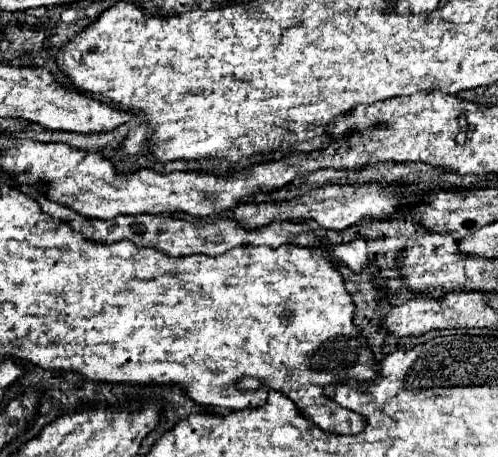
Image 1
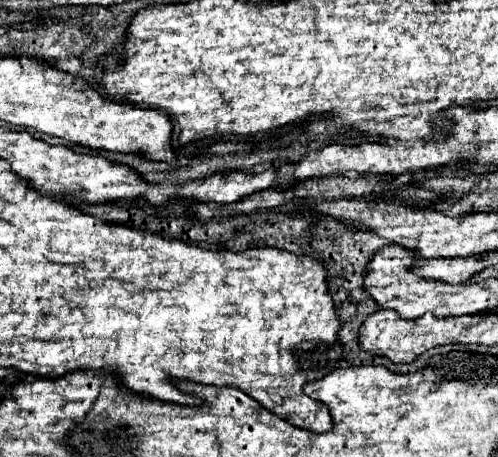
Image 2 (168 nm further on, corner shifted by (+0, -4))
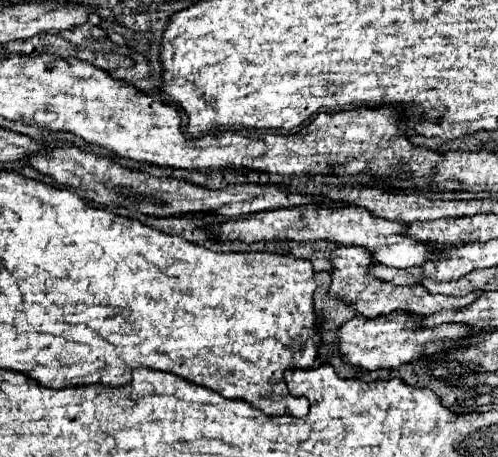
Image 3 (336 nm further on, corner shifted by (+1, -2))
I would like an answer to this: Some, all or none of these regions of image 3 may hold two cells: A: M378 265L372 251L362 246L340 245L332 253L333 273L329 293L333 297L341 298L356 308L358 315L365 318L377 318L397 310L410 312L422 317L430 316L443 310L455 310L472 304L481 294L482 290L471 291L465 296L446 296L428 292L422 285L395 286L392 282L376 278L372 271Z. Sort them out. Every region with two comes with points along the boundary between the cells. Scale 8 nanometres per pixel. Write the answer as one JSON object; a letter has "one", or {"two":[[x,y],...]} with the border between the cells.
{"A":"one"}

